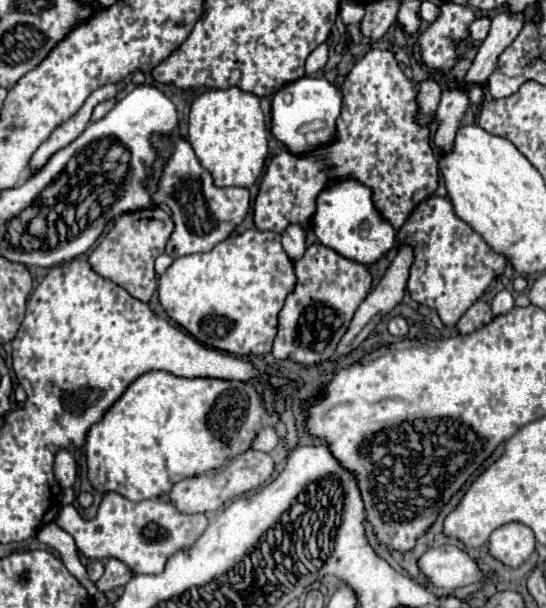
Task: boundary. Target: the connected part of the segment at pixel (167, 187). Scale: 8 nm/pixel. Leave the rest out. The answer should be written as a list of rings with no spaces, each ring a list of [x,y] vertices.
[[[178,136],[174,148],[170,150],[168,166],[164,178],[160,180],[160,188],[154,194],[154,202],[166,202],[172,210],[175,227],[166,244],[166,254],[170,258],[180,258],[186,254],[208,252],[218,242],[226,240],[230,232],[246,218],[250,208],[250,194],[246,188],[216,188],[212,184],[210,172],[202,168],[192,146]]]

